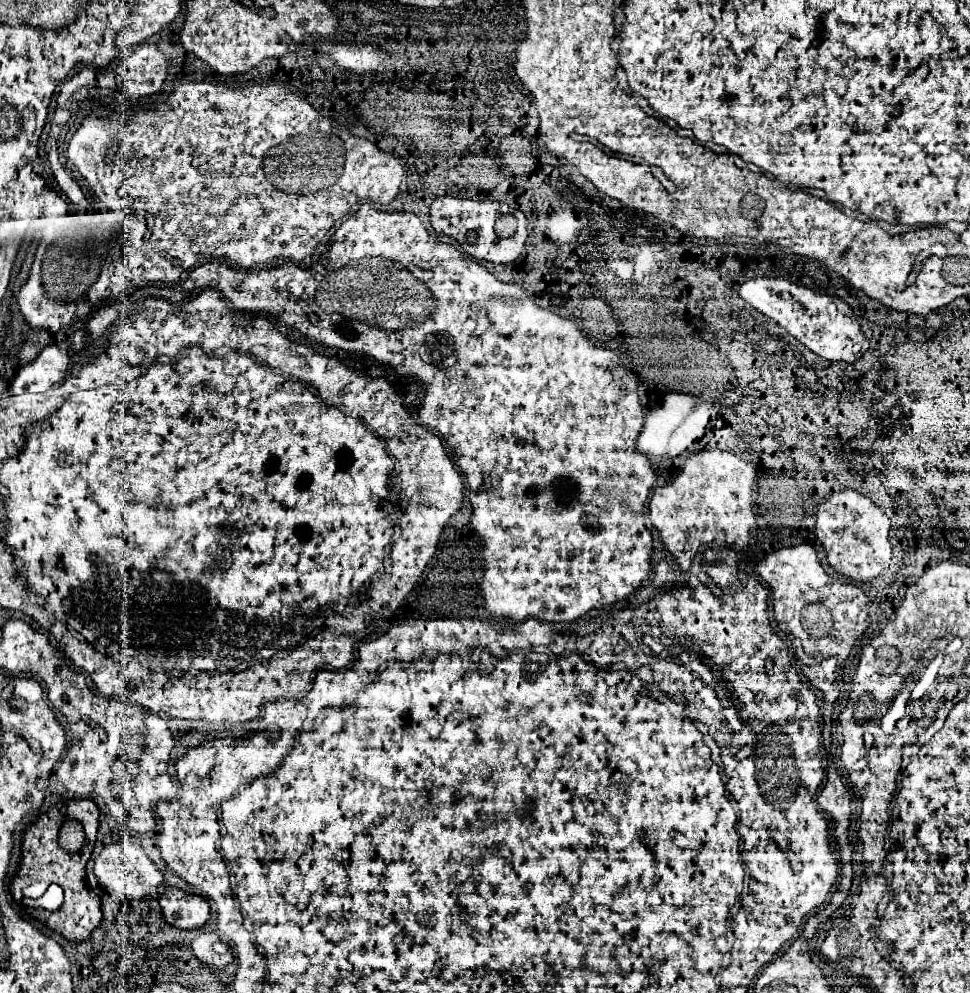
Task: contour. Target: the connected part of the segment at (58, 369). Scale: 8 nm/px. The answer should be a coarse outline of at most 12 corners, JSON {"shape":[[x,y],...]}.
{"shape":[[48,345],[22,367],[14,393],[42,393],[62,381],[70,357]]}

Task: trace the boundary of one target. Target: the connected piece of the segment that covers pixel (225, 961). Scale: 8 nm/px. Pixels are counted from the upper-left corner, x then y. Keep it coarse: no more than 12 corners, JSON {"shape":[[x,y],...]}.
{"shape":[[200,933],[192,949],[212,967],[232,963],[232,951],[216,933]]}

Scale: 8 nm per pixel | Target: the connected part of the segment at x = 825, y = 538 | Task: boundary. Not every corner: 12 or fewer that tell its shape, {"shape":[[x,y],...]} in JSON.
{"shape":[[852,489],[816,509],[836,573],[870,581],[890,567],[888,515]]}

